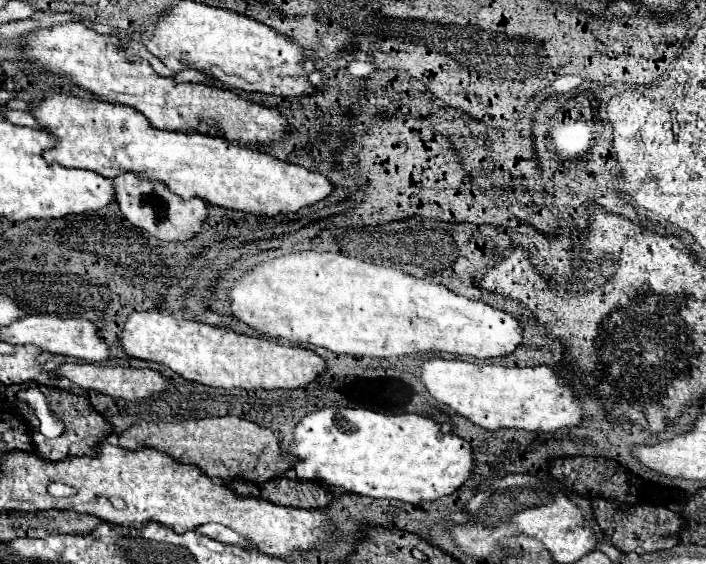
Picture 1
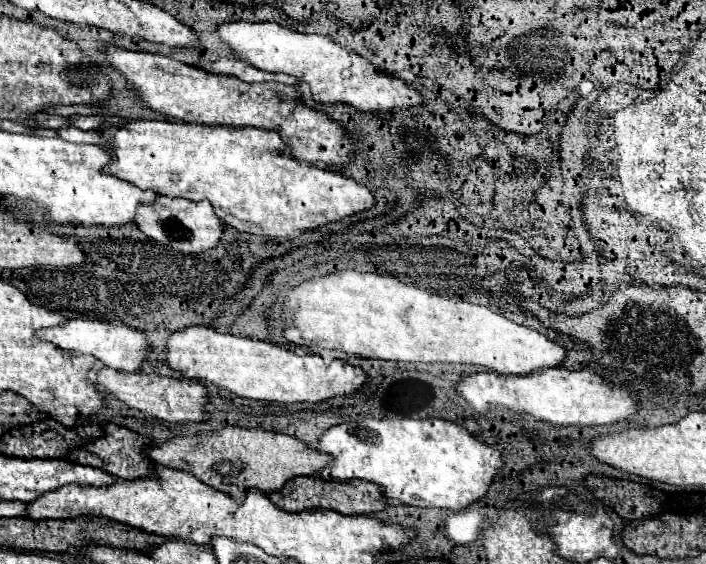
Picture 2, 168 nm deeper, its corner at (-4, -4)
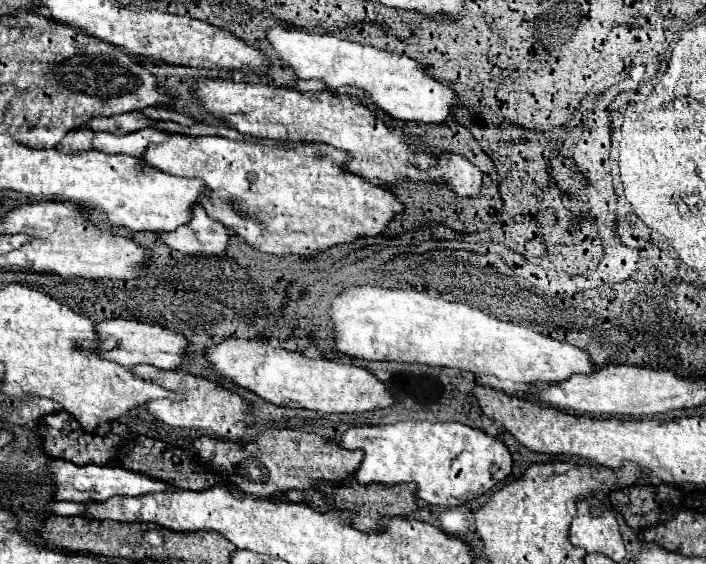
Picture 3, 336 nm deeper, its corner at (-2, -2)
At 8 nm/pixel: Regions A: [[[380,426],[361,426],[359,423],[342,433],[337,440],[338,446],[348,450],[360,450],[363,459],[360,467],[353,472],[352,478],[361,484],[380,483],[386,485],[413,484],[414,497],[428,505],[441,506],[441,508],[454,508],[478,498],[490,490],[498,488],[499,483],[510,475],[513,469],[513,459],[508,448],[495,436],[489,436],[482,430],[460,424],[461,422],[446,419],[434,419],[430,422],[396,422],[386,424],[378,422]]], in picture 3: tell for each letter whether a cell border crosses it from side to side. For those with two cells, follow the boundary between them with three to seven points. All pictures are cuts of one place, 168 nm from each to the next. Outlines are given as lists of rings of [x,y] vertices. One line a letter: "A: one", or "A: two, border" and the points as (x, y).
A: one

